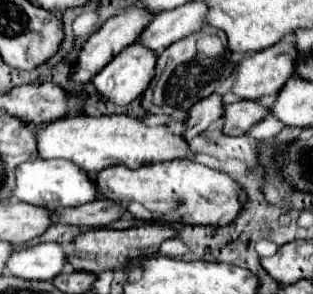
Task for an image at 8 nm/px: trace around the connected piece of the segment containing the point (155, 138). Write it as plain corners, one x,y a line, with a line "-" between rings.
78,115
50,121
46,125
36,127
36,149
40,159
68,159
76,163
80,169
90,173
98,169
106,169
112,165
128,165
136,169
148,161
166,161
166,159
182,159
194,151
190,151
188,143
168,131
168,127
146,127
142,121
132,119
128,115

